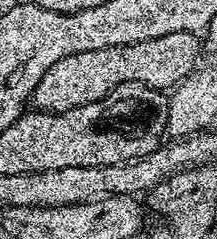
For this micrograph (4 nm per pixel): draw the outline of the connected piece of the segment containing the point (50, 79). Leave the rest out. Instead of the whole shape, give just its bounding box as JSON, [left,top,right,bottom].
[33,32,200,112]

